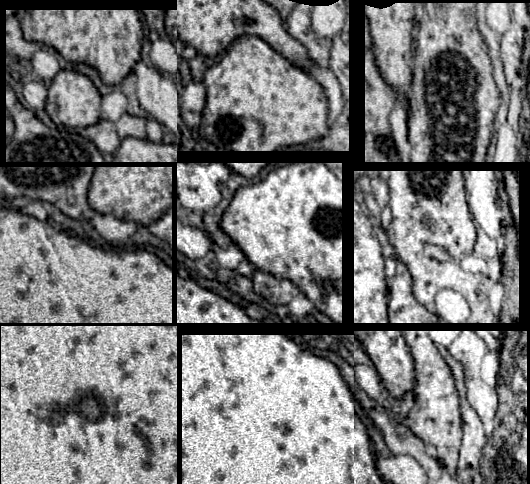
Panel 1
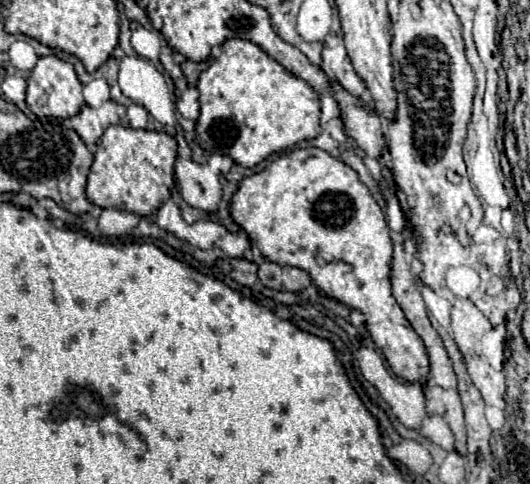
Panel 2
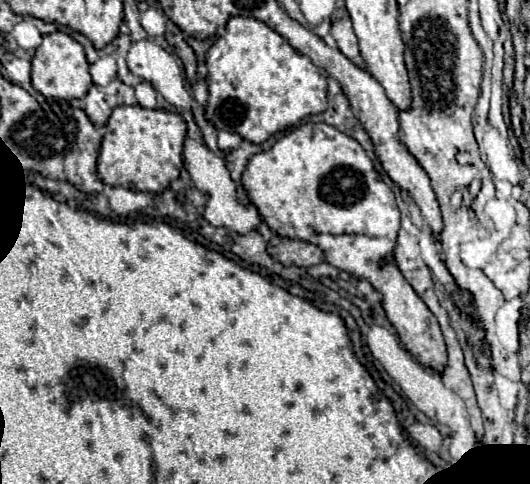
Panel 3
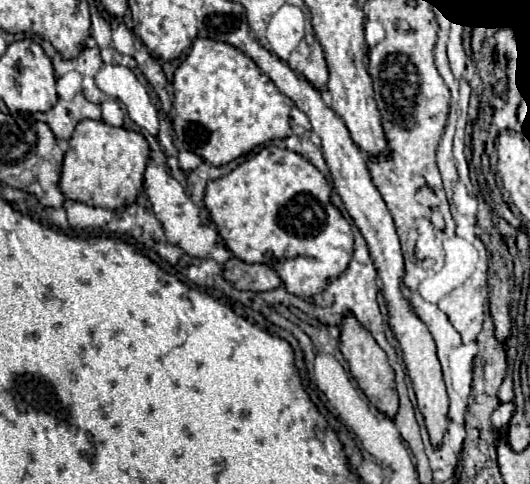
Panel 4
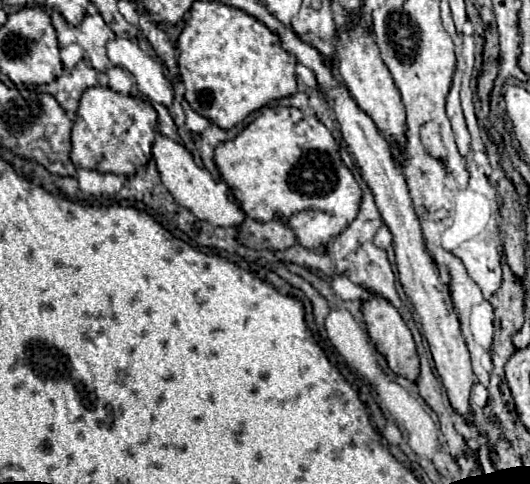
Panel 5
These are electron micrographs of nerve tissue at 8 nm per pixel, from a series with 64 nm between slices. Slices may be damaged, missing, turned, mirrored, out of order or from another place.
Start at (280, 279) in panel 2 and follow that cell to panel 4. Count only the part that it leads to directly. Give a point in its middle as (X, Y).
(250, 278)

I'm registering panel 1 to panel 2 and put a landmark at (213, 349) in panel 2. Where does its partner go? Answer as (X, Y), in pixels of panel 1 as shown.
(219, 365)

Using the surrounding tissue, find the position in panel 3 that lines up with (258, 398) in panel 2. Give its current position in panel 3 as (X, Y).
(270, 376)

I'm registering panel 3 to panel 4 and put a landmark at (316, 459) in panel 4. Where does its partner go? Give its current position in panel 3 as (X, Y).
(372, 428)

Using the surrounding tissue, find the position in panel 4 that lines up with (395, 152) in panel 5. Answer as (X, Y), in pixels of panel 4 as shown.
(387, 196)

